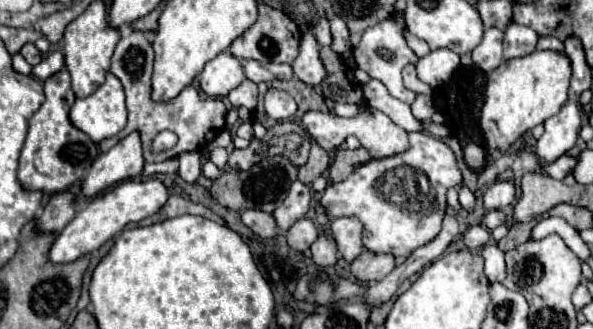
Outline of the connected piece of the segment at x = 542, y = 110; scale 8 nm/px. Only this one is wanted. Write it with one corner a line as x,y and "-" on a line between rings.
534,51
526,57
504,61
494,69
484,87
484,105
480,115
480,127
488,149
504,153
526,131
556,115
568,101
570,73
570,59
556,51

